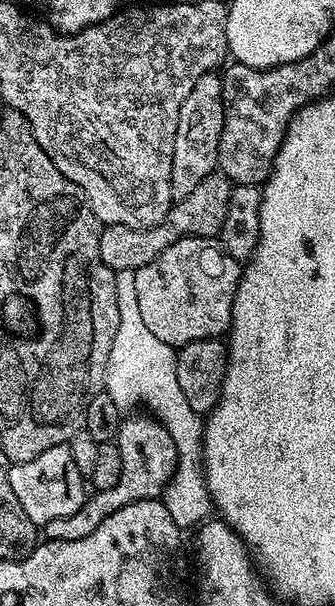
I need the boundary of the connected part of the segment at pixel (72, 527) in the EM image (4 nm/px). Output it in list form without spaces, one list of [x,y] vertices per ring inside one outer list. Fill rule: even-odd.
[[[130,415],[123,420],[118,428],[116,444],[122,450],[122,474],[120,483],[116,483],[111,489],[100,489],[91,492],[86,502],[76,511],[76,515],[68,515],[62,519],[52,519],[52,523],[44,526],[44,537],[52,540],[76,540],[90,535],[104,519],[108,519],[113,512],[138,500],[152,500],[161,498],[166,490],[166,484],[174,473],[174,467],[178,464],[178,452],[172,443],[172,437],[168,431],[154,417]]]

